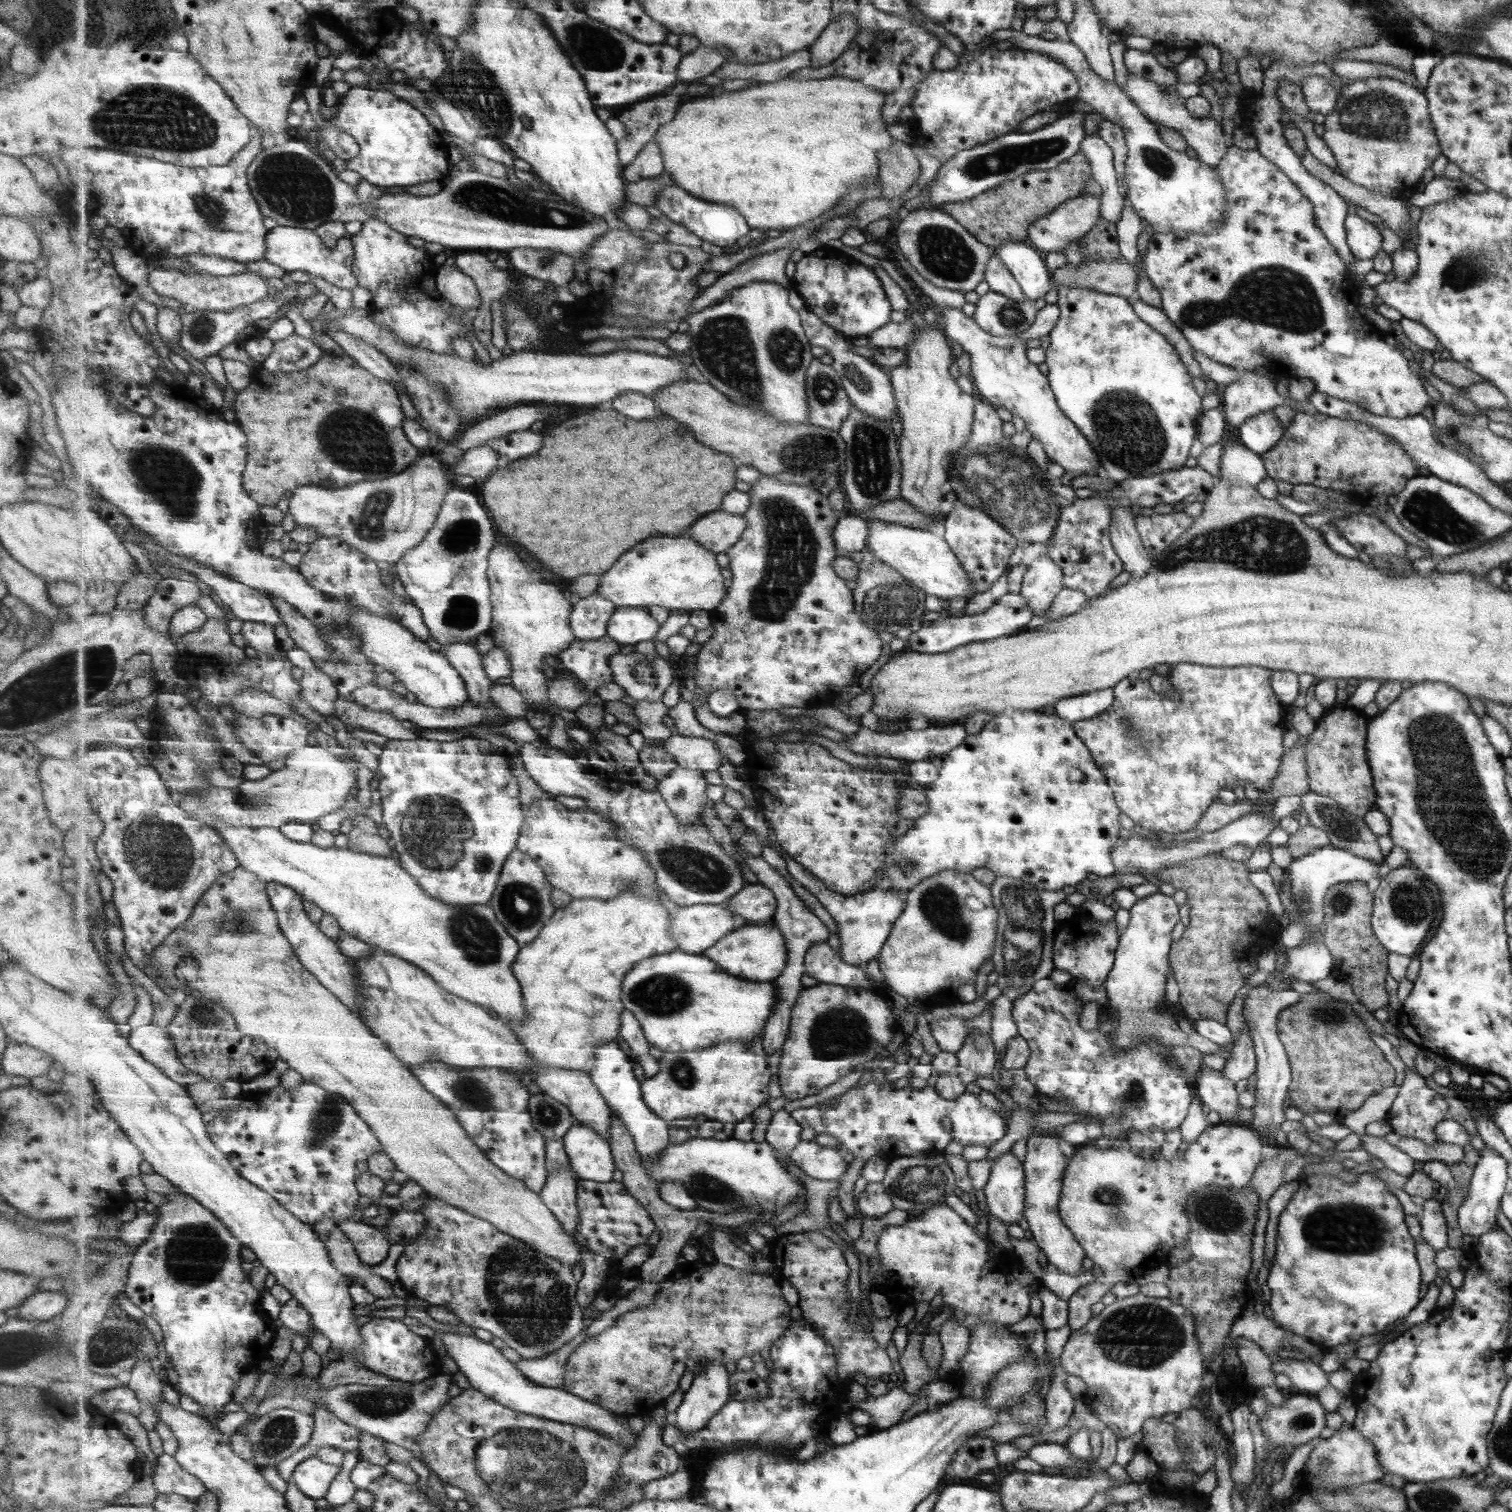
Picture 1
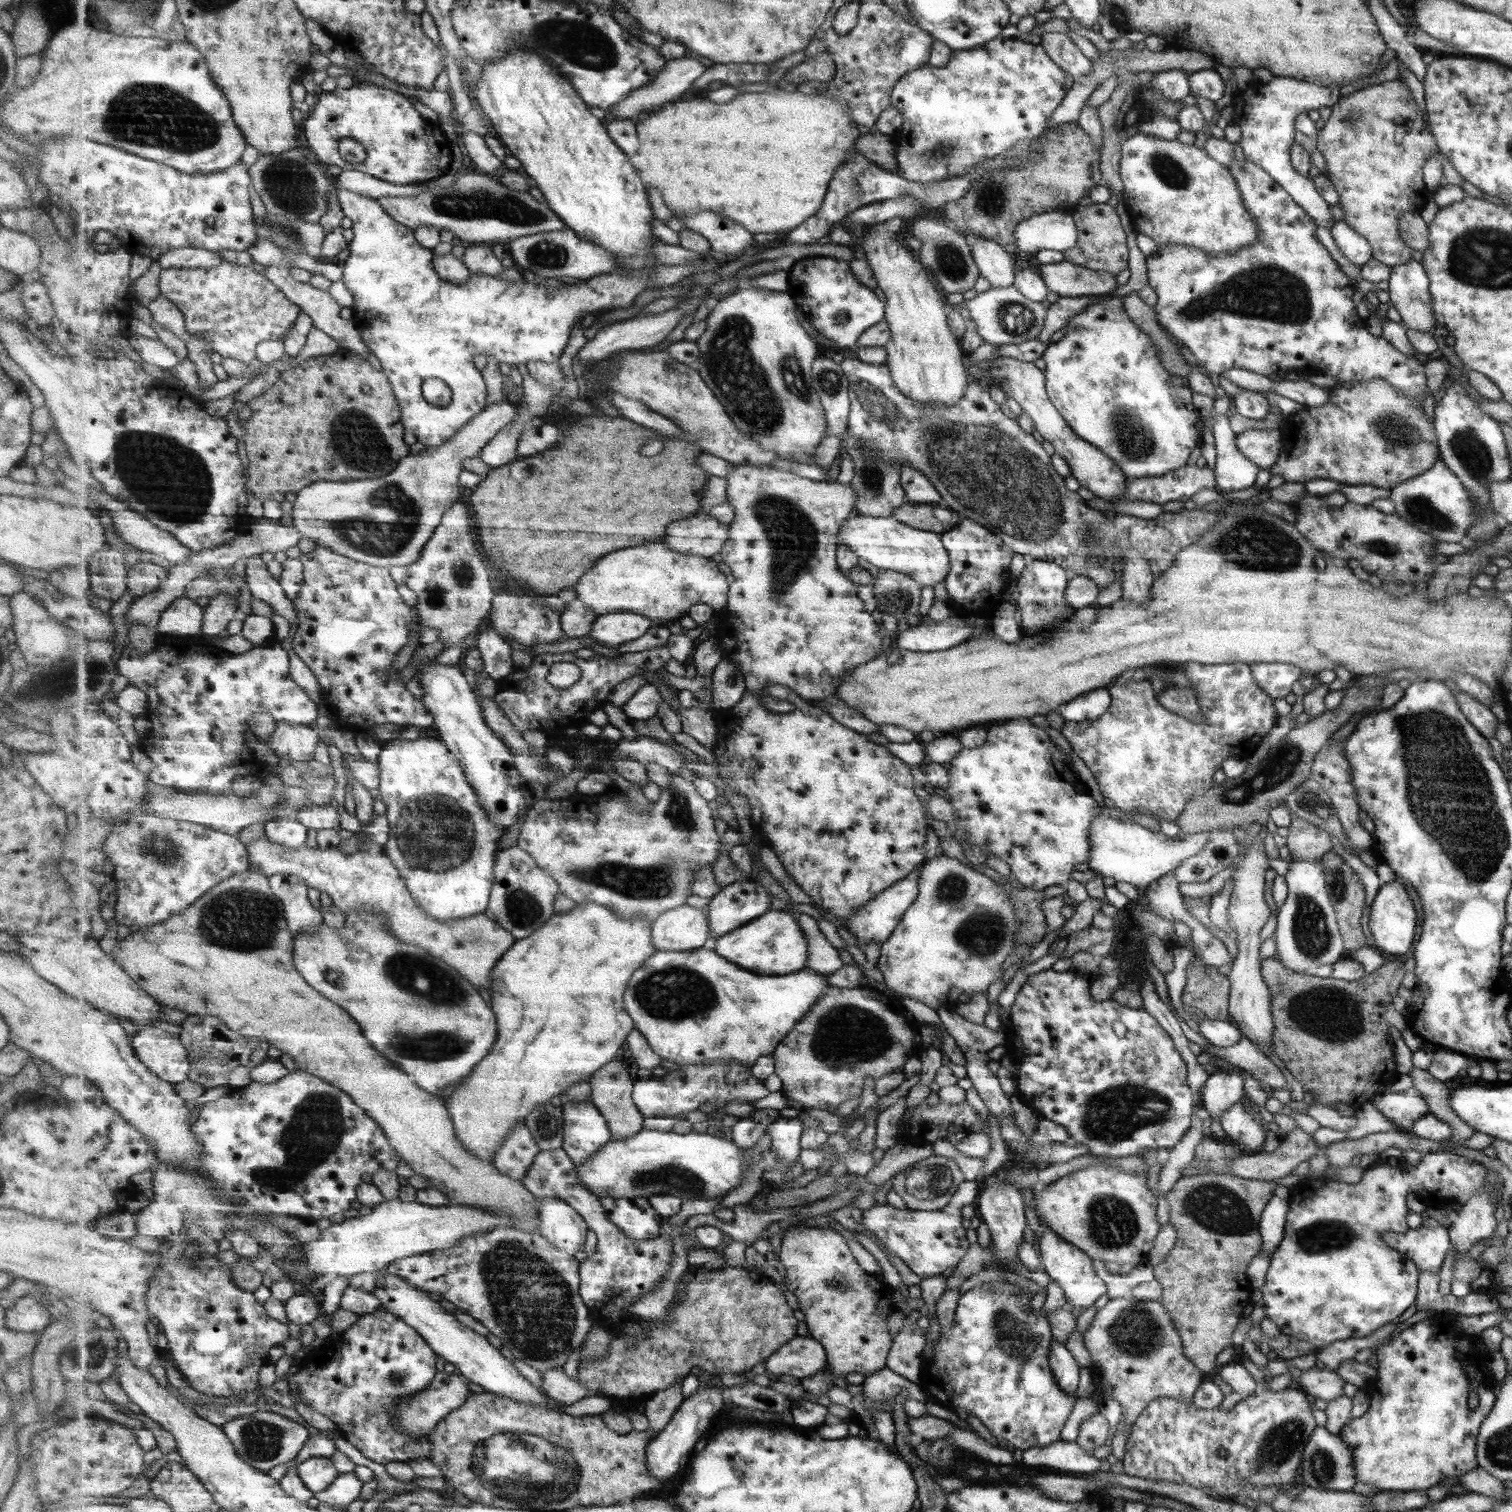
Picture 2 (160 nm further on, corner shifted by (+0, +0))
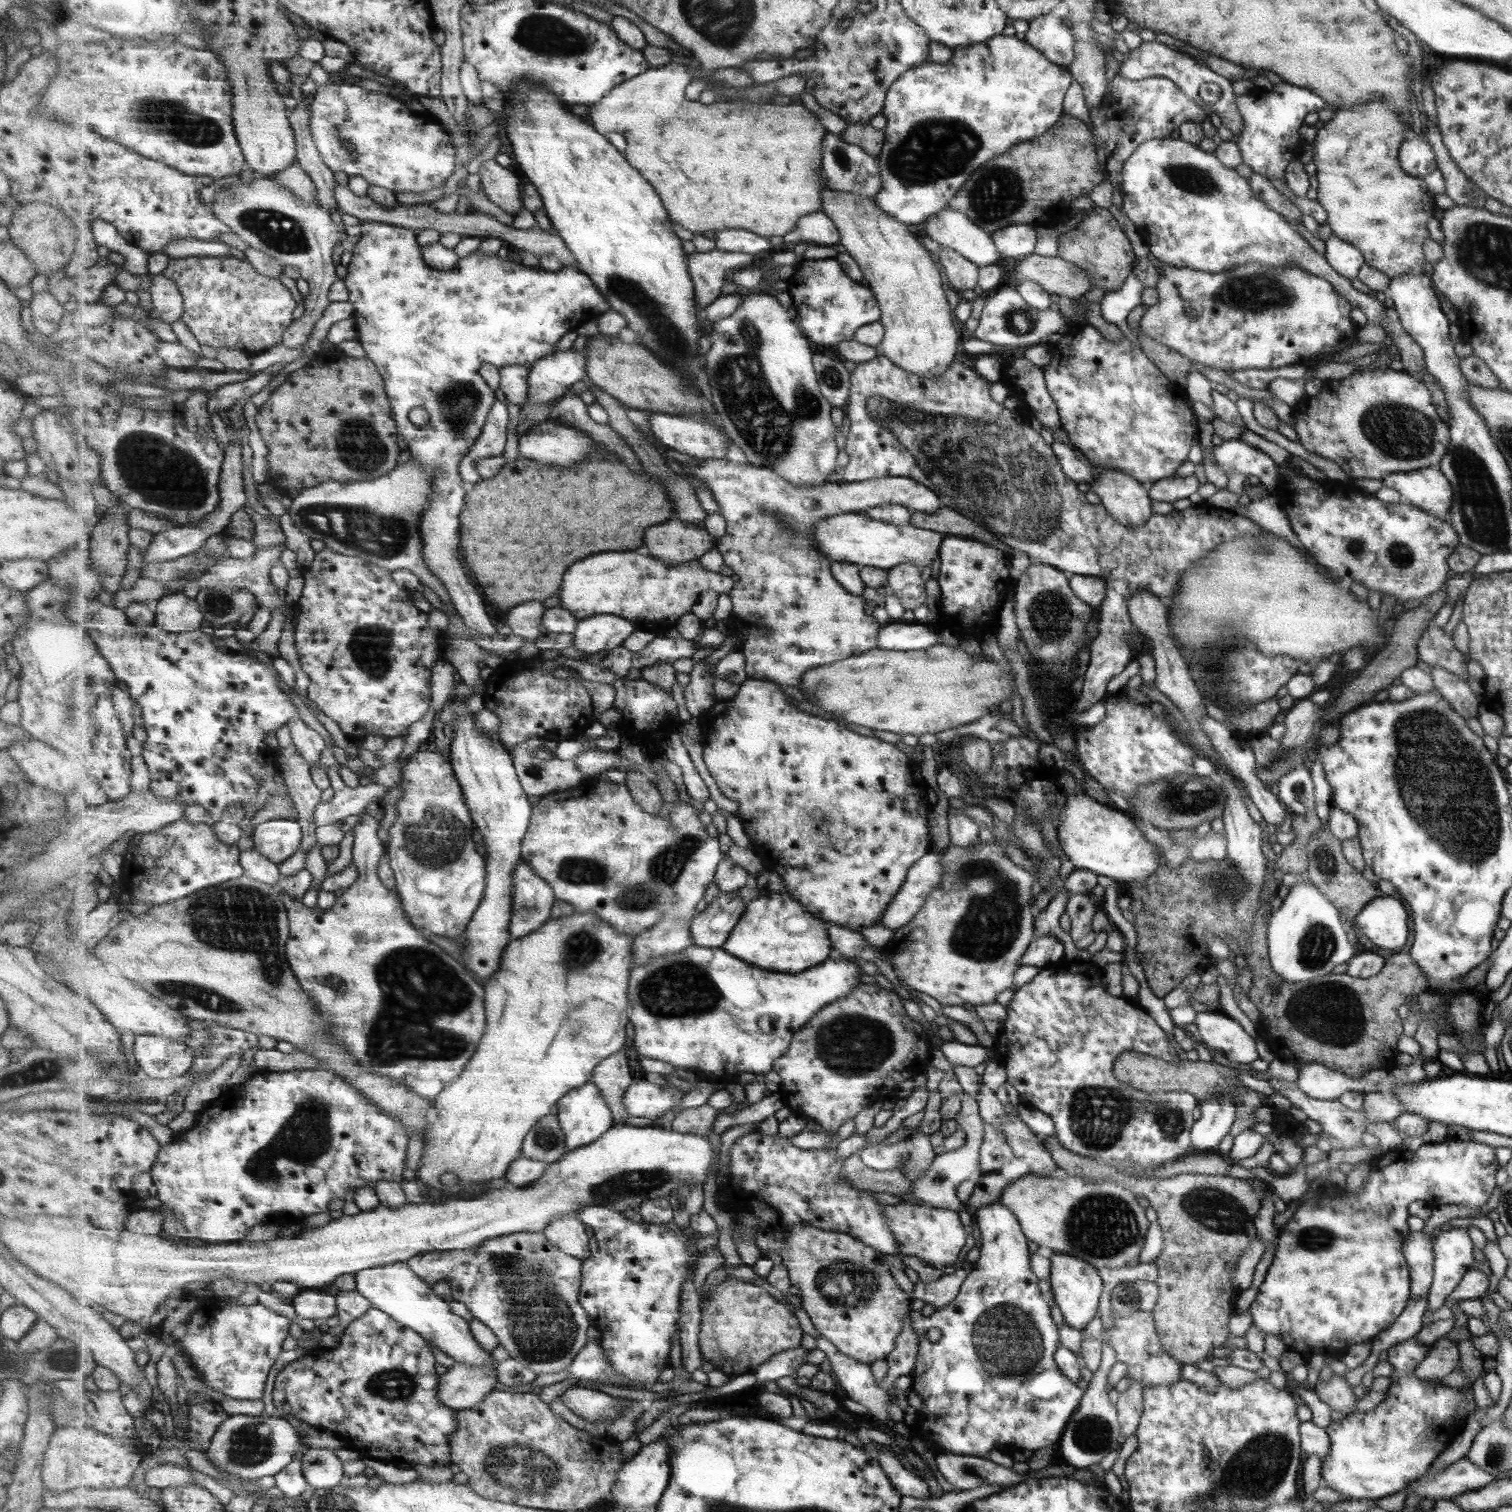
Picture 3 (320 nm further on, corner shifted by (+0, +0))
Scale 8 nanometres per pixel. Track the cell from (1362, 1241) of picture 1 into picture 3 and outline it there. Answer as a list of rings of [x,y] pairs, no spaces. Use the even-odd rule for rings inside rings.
[[[1449,1138],[1441,1143],[1433,1144],[1421,1144],[1417,1148],[1416,1152],[1407,1152],[1400,1149],[1387,1151],[1379,1158],[1369,1162],[1368,1174],[1359,1186],[1346,1185],[1344,1188],[1331,1187],[1330,1190],[1322,1190],[1319,1192],[1317,1199],[1307,1199],[1305,1203],[1301,1203],[1299,1207],[1294,1208],[1294,1213],[1287,1221],[1285,1226],[1282,1226],[1279,1231],[1277,1245],[1275,1247],[1273,1261],[1271,1262],[1265,1278],[1263,1278],[1254,1300],[1251,1302],[1250,1307],[1246,1312],[1250,1314],[1250,1325],[1259,1329],[1259,1332],[1265,1334],[1271,1334],[1275,1336],[1277,1340],[1281,1340],[1284,1346],[1285,1352],[1291,1350],[1291,1352],[1298,1352],[1303,1357],[1308,1357],[1312,1354],[1319,1354],[1319,1344],[1323,1350],[1331,1350],[1331,1354],[1323,1354],[1325,1358],[1340,1359],[1341,1354],[1333,1354],[1333,1352],[1339,1352],[1341,1350],[1341,1344],[1345,1346],[1351,1346],[1351,1344],[1359,1344],[1364,1340],[1369,1340],[1379,1333],[1379,1330],[1385,1330],[1393,1321],[1396,1320],[1400,1312],[1408,1304],[1408,1292],[1409,1292],[1409,1270],[1407,1261],[1404,1259],[1404,1253],[1402,1252],[1402,1242],[1404,1238],[1408,1236],[1408,1229],[1406,1218],[1407,1204],[1416,1200],[1425,1201],[1427,1198],[1438,1198],[1438,1205],[1455,1205],[1469,1207],[1471,1209],[1477,1209],[1482,1207],[1490,1198],[1493,1189],[1496,1187],[1496,1170],[1497,1162],[1495,1159],[1495,1152],[1491,1146],[1485,1146],[1485,1144],[1479,1144],[1467,1140],[1467,1142],[1458,1141],[1457,1139]]]

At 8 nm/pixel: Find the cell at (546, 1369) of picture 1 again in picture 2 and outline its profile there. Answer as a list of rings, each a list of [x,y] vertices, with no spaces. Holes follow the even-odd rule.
[[[561,1366],[541,1372],[541,1374],[544,1391],[561,1405],[573,1406],[575,1402],[590,1396],[589,1389],[563,1372]]]

